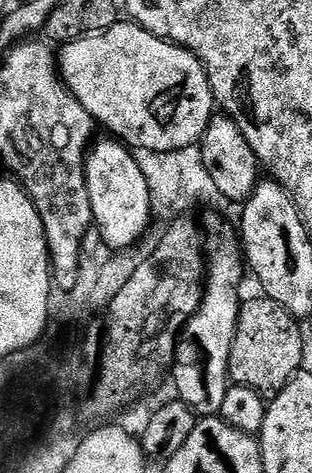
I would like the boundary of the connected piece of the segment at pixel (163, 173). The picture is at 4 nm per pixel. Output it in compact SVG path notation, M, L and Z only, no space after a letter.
M196 145L171 152L148 151L145 148L132 150L137 167L149 186L152 214L169 221L188 214L199 203L209 203L219 197L217 185L205 167L202 148Z

